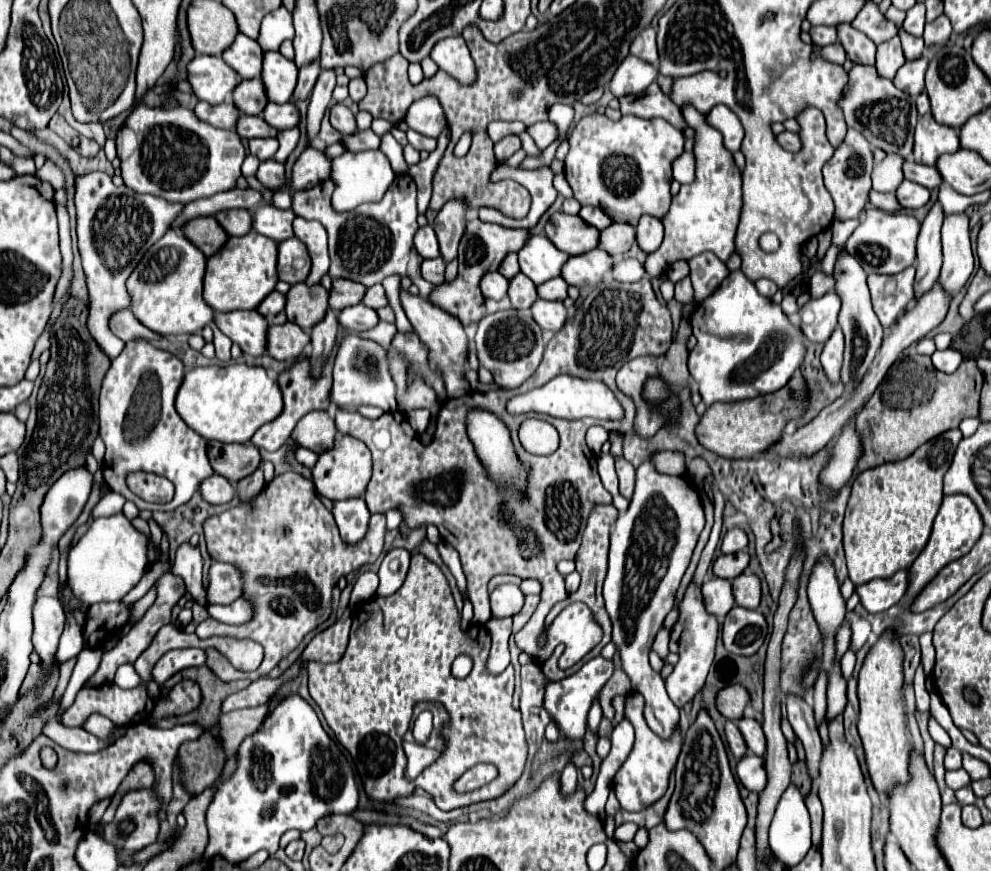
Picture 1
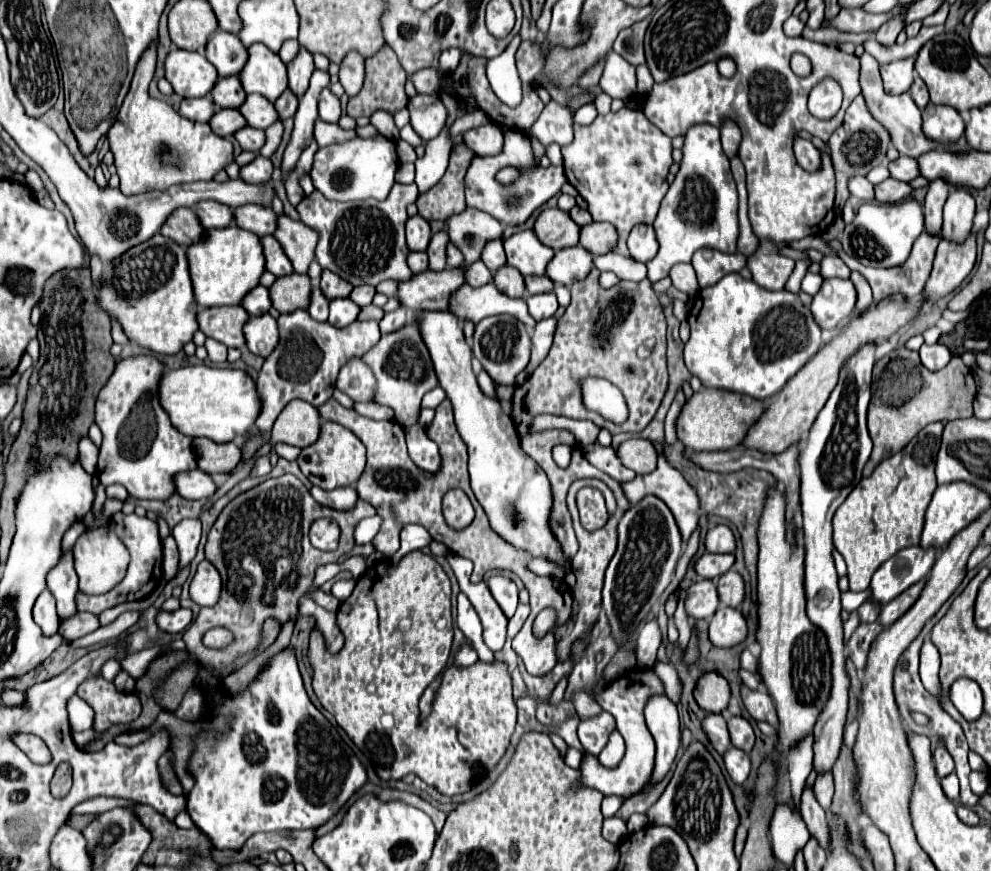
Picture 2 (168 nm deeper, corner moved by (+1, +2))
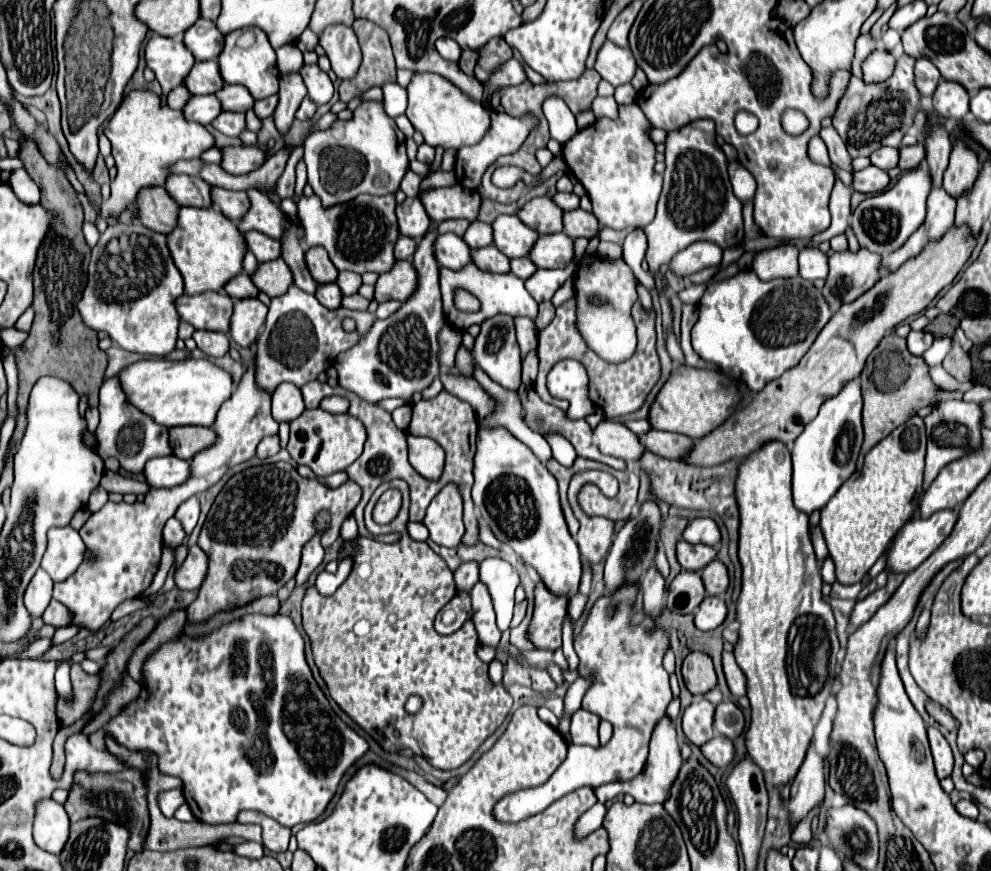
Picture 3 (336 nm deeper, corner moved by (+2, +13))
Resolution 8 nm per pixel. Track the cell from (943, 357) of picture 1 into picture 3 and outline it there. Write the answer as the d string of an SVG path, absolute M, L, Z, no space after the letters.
M910 332L908 334L908 350L914 354L914 356L922 356L934 342L934 336L928 334L928 332Z

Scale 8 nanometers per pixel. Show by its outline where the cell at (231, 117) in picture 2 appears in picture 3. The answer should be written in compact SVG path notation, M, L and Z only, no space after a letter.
M192 96L190 102L184 106L184 116L188 120L194 120L198 124L212 124L212 120L216 120L216 116L220 116L222 108L220 108L220 100L216 100L216 96Z

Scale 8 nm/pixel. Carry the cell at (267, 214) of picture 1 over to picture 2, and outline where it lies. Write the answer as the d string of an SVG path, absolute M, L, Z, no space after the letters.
M241 205L233 209L233 221L255 235L271 235L277 227L277 215L269 207L253 207Z

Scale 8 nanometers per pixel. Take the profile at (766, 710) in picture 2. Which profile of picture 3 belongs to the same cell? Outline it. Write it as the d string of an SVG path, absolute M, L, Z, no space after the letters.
M724 650L722 654L722 664L724 664L724 674L726 674L726 680L728 680L728 688L730 692L736 696L736 698L742 698L746 696L746 676L740 672L740 666L736 664L734 660L734 654Z

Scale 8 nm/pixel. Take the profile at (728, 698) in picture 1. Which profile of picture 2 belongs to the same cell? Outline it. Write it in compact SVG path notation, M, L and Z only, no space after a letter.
M715 671L703 673L693 691L697 705L707 713L721 713L727 707L729 695L731 693L729 693L727 681L721 675L717 675Z

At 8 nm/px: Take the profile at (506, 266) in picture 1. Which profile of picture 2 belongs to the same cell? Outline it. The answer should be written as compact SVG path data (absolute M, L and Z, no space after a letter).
M493 239L493 241L489 241L489 243L483 247L483 251L481 251L481 261L483 261L491 271L495 271L497 267L503 267L503 265L505 265L505 251L503 251L499 239Z

